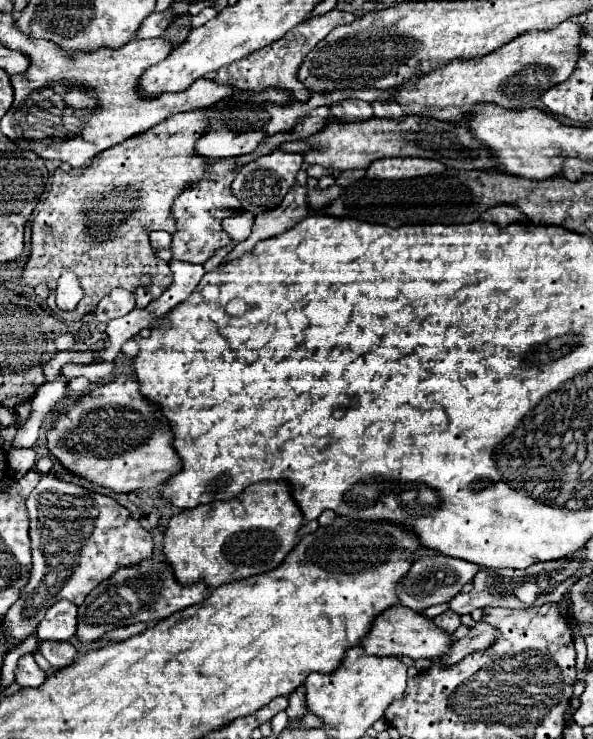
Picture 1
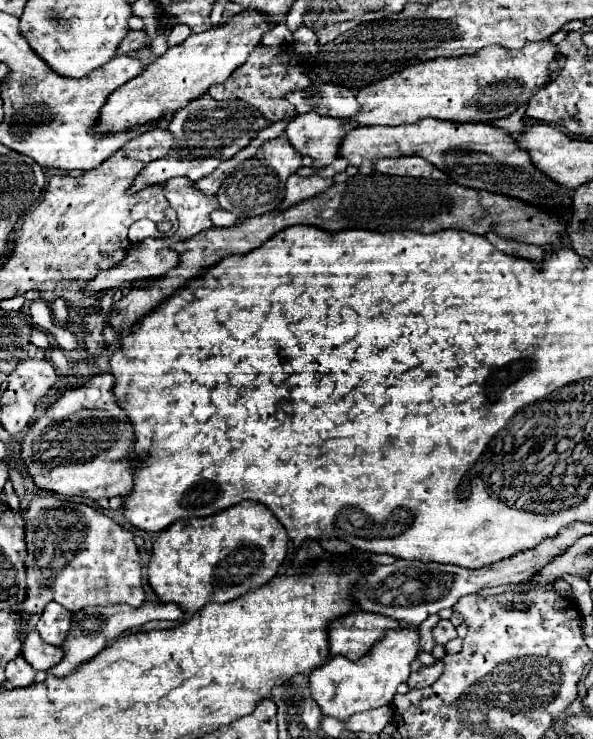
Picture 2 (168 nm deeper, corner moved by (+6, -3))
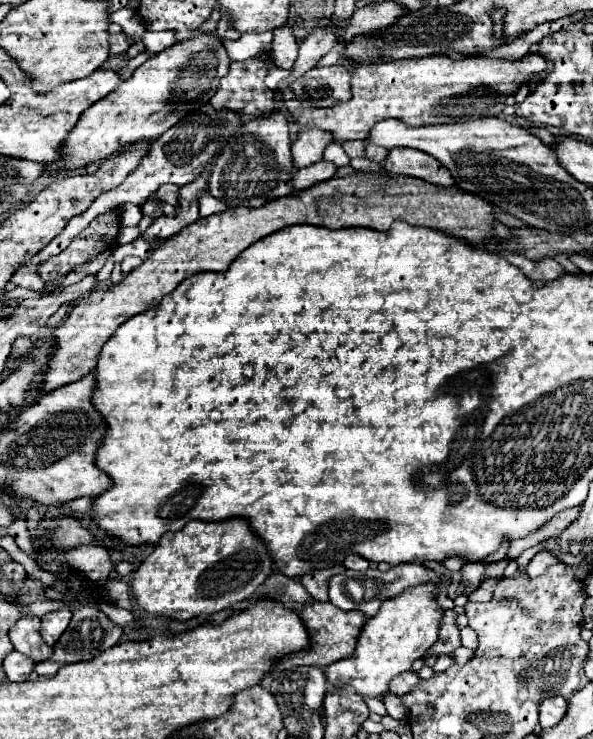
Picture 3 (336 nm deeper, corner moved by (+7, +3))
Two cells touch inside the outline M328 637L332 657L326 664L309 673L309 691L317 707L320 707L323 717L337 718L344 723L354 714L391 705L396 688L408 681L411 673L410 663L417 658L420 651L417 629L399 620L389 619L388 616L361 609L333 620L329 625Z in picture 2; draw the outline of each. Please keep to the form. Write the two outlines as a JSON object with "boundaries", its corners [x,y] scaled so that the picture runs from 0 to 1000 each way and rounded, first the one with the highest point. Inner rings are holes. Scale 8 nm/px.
{"boundaries":[[[[602,824],[555,846],[556,885],[577,886],[590,894],[607,893],[654,854],[680,854],[678,842]]],[[[678,842],[680,854],[654,854],[619,886],[590,894],[577,886],[560,888],[550,899],[521,911],[521,935],[545,970],[568,972],[585,977],[597,969],[629,958],[659,954],[668,931],[688,922],[691,897],[708,881],[707,855]]]]}

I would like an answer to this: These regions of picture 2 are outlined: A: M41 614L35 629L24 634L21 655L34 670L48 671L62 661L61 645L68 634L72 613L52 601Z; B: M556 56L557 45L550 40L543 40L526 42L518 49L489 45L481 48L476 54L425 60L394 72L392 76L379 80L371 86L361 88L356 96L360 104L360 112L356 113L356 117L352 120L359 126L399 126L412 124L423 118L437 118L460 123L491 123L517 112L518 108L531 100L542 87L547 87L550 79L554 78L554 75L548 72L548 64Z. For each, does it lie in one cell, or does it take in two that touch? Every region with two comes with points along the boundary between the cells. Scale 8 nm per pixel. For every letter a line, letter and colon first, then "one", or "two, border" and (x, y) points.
A: two, border (34, 629), (46, 643), (60, 647)
B: one

